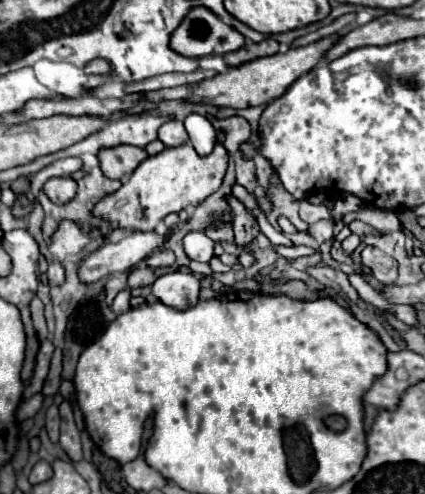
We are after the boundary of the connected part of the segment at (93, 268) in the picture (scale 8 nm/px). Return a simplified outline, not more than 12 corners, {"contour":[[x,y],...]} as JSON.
{"contour":[[140,233],[102,245],[80,265],[96,283],[128,271],[164,245],[168,235]]}

